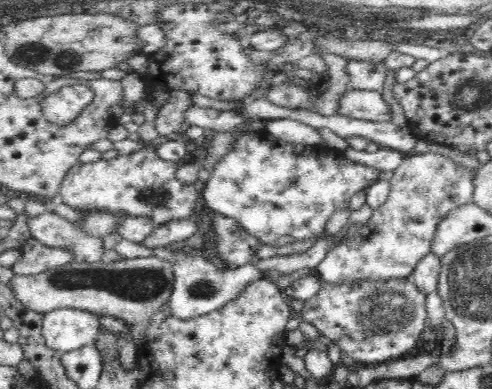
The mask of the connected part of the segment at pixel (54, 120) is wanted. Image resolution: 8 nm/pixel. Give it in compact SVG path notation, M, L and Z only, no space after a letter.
M85 82L62 87L58 92L40 99L42 115L52 125L69 125L92 102L95 95L95 87Z

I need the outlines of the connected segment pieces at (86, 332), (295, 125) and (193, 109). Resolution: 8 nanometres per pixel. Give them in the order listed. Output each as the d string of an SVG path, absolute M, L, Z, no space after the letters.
M65 307L45 314L41 333L48 348L66 353L94 344L101 328L98 315Z
M282 118L282 120L264 120L265 128L270 135L284 138L290 143L302 145L319 146L323 144L322 130L312 128L308 124Z
M194 103L184 112L184 120L186 126L192 124L214 132L228 132L244 126L246 122L236 111L218 111L214 108L198 107Z

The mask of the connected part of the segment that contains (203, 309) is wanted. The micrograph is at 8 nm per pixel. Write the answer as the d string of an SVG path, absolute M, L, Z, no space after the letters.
M172 254L166 259L174 268L174 287L171 298L169 299L169 308L175 318L184 321L196 318L202 319L206 314L213 311L221 310L234 299L238 299L240 294L249 286L249 283L255 282L262 278L262 272L253 266L253 262L244 264L234 270L220 270L212 262L201 256L193 254Z

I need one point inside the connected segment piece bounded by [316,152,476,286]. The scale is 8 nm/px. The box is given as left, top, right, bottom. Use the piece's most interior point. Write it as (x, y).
(425, 187)

